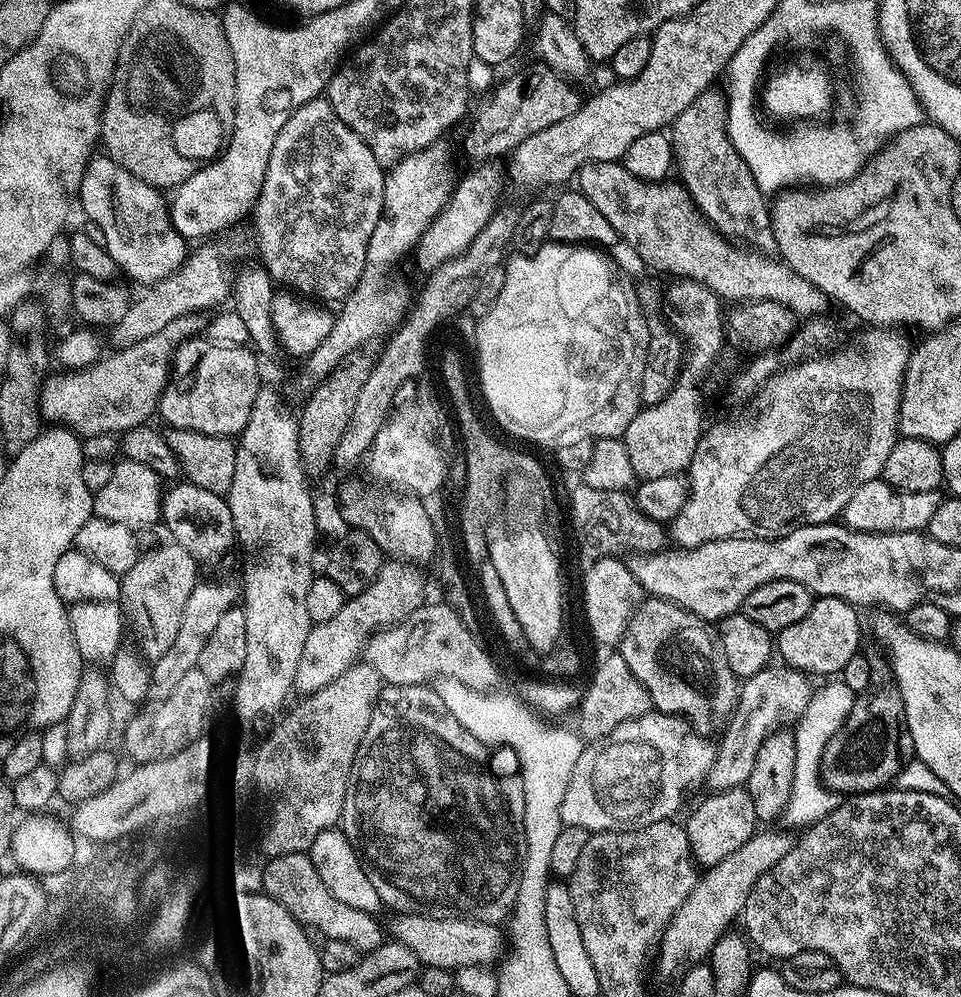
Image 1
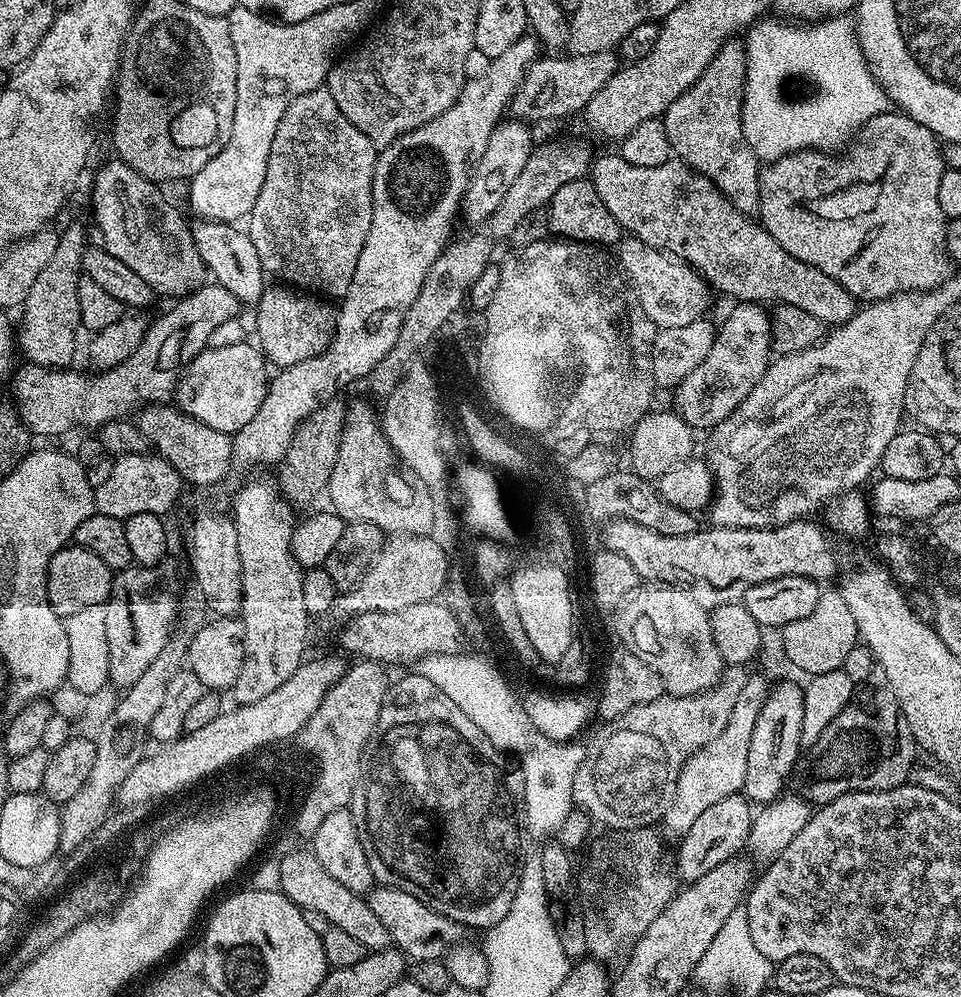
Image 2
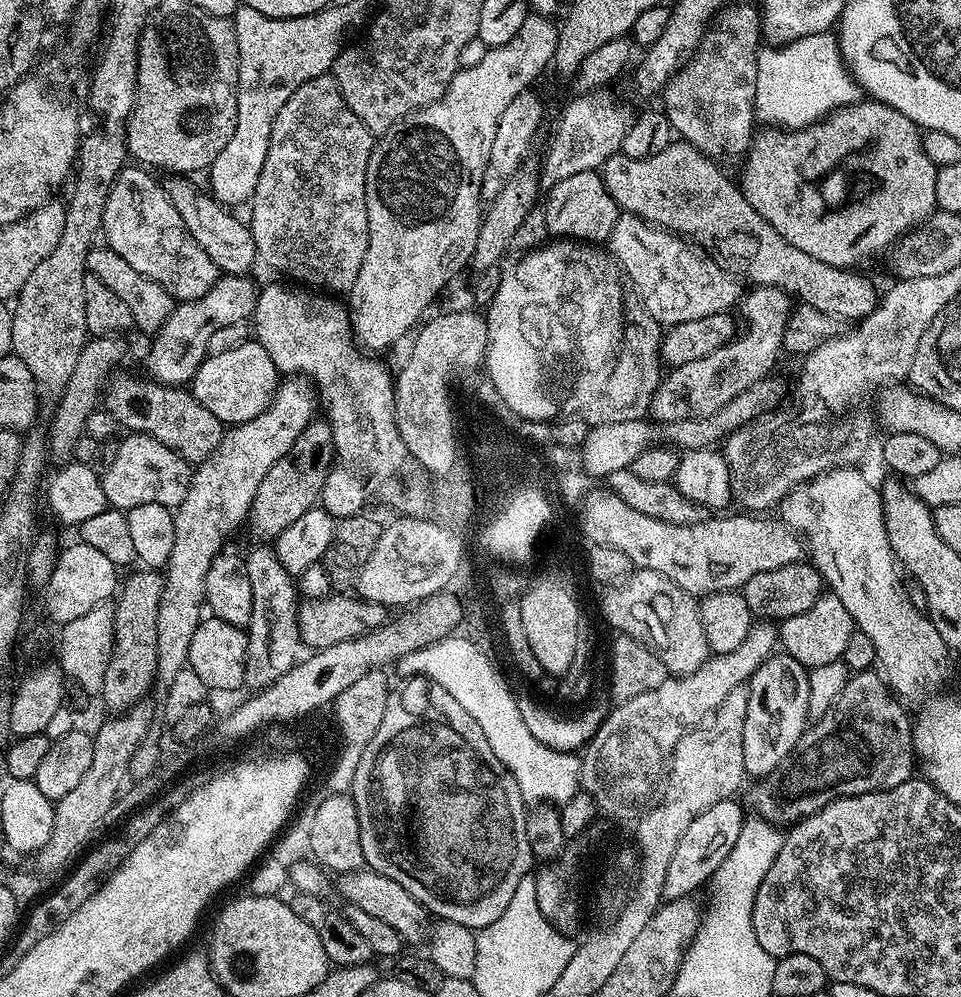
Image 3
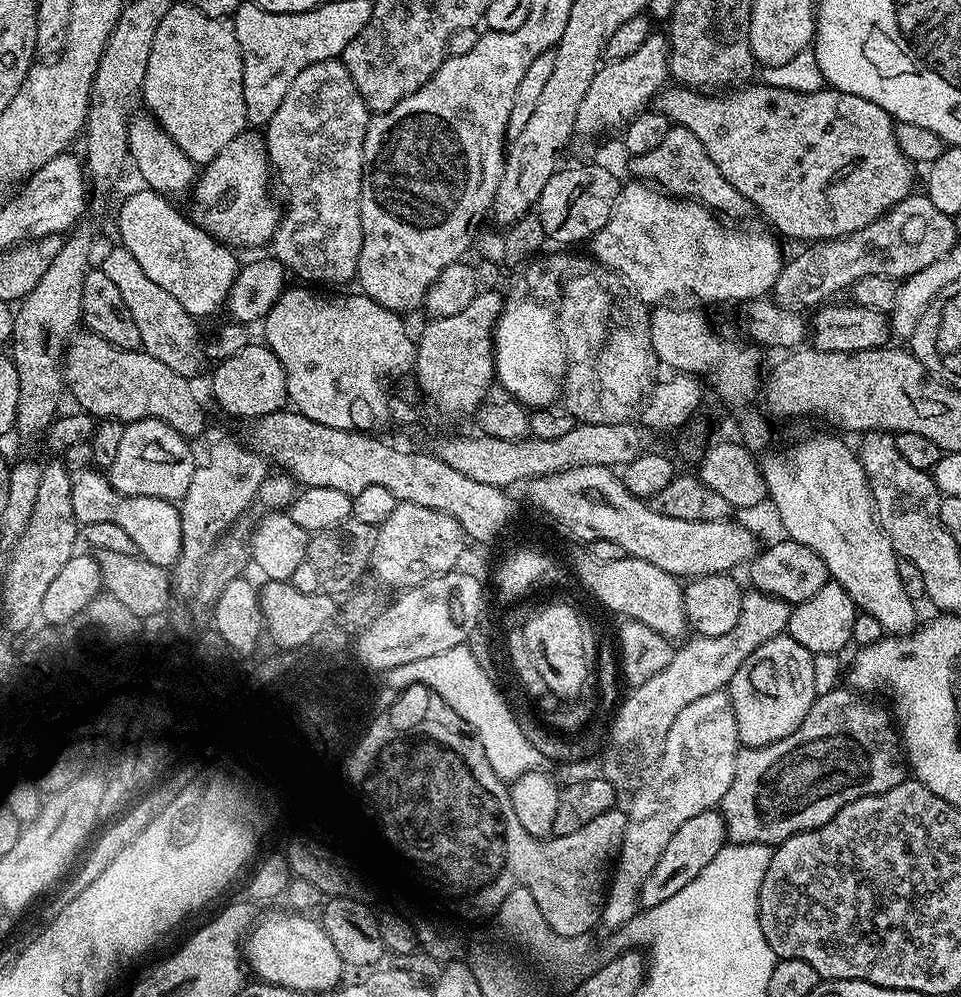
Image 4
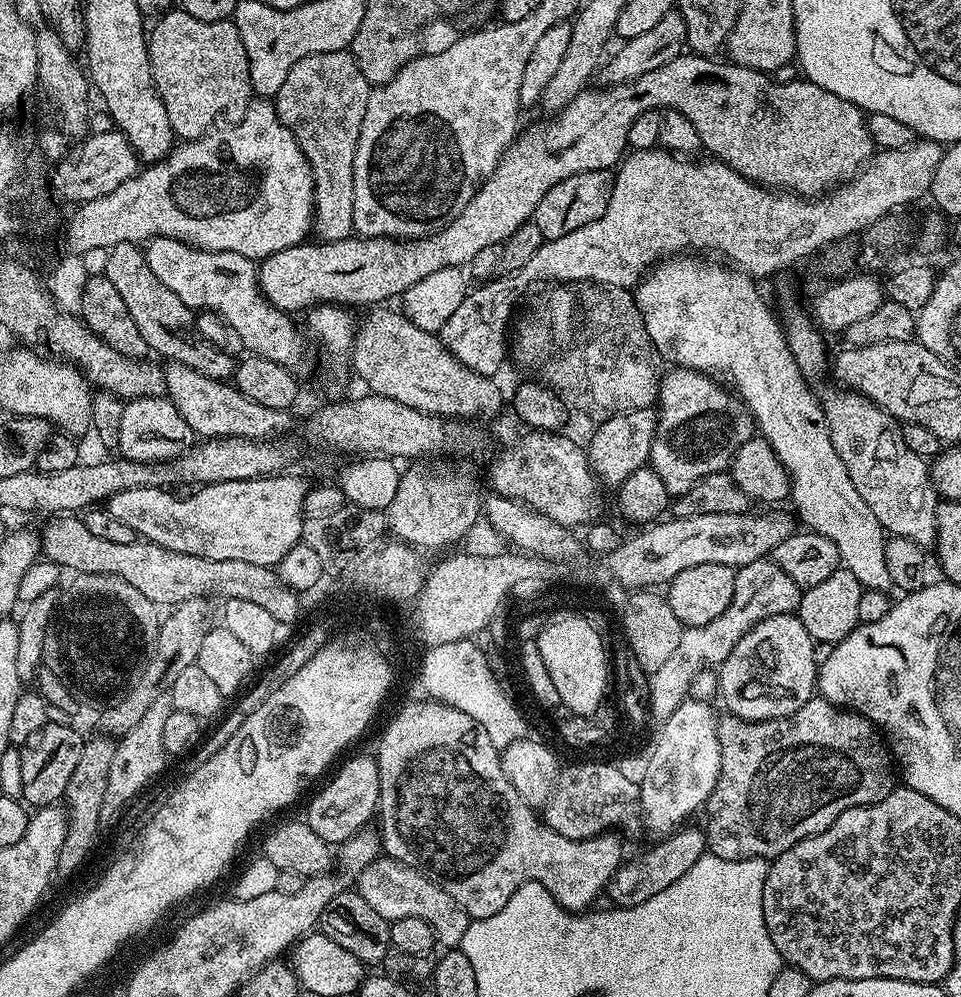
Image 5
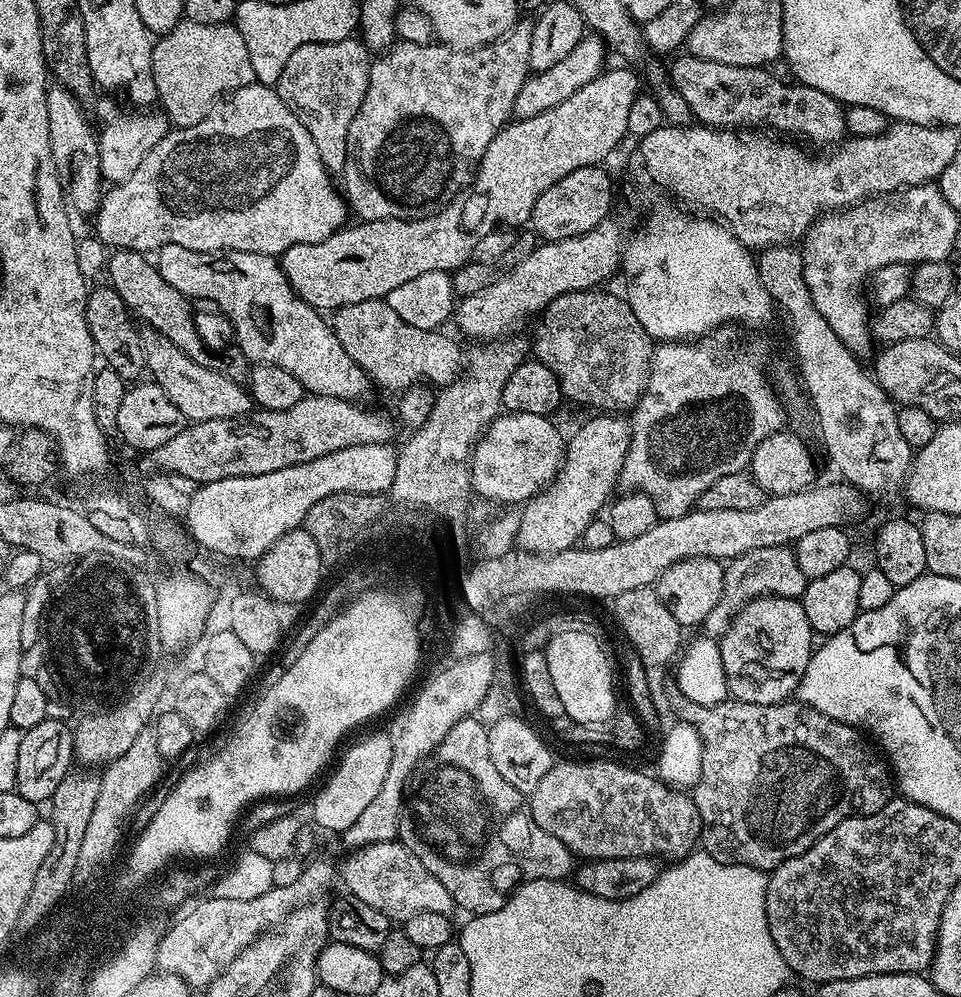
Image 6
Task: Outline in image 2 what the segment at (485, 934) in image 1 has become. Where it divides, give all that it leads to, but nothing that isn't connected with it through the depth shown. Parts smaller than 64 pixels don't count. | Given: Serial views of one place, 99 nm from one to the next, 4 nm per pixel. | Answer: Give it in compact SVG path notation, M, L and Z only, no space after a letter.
M373 887L366 896L370 910L374 910L374 915L382 922L382 926L386 926L392 944L399 948L409 961L438 960L447 957L448 953L465 939L465 925L445 916L443 911L425 902L415 891L404 888Z

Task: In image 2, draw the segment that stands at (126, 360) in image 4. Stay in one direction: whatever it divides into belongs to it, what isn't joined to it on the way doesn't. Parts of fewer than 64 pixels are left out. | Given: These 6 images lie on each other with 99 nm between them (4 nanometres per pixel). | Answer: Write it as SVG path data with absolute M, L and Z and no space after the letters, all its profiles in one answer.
M171 403L150 404L139 409L134 422L149 445L166 462L170 462L170 466L174 466L185 485L197 484L200 488L208 488L218 483L227 474L228 468L233 467L232 436L222 430L210 430L210 426L190 418Z

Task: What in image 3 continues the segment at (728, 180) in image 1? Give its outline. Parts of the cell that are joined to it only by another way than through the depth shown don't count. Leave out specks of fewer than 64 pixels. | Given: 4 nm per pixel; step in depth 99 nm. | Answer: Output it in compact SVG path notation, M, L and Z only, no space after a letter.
M732 2L725 3L724 7L716 13L715 20L708 25L704 36L700 39L700 44L697 45L694 52L685 59L684 63L680 65L676 73L671 76L667 84L662 89L662 97L664 96L664 105L662 111L667 116L668 121L672 124L672 131L679 139L685 140L687 144L693 144L698 150L702 150L707 156L713 158L720 158L723 152L740 152L740 154L747 153L748 149L752 147L752 137L754 135L754 127L752 128L752 120L756 116L756 87L758 86L758 54L762 47L762 29L760 27L760 13L761 9L756 8L752 4L732 4Z

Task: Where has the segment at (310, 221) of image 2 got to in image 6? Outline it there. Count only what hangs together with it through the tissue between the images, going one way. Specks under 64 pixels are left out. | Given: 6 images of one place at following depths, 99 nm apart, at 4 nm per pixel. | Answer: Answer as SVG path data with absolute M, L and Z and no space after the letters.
M349 38L340 42L314 42L306 46L298 46L294 54L286 62L278 82L274 85L276 93L286 102L286 106L300 119L302 126L310 130L310 138L314 138L314 146L318 146L318 154L322 154L322 162L329 173L343 173L348 154L348 135L354 122L354 114L358 114L358 106L366 96L368 85L368 69L370 67L370 51L360 38Z

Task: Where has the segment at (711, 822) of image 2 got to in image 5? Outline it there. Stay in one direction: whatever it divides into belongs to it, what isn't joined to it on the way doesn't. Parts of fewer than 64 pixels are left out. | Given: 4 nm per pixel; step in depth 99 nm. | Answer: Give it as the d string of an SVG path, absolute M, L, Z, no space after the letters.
M681 827L671 834L657 839L656 845L649 852L636 856L633 860L625 859L620 868L608 879L606 896L618 908L629 908L646 902L646 898L654 898L654 894L670 886L670 882L677 880L686 869L694 864L698 858L705 855L706 841L703 831L699 827Z

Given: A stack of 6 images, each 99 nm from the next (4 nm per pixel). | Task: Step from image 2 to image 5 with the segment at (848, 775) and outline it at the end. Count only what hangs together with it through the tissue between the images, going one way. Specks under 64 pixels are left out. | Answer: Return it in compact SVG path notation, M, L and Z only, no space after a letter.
M823 698L810 699L794 714L783 716L777 720L743 720L731 714L724 714L724 717L721 715L716 722L716 737L720 747L720 773L716 779L714 790L709 794L702 809L702 816L705 816L702 831L707 851L718 858L771 862L786 850L790 850L790 846L826 831L838 818L838 814L851 808L861 808L867 804L882 802L882 798L889 796L898 787L898 772L894 767L894 757L880 729L870 723L866 717L859 716L858 713L849 709L840 708Z

